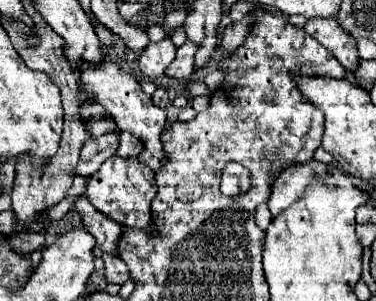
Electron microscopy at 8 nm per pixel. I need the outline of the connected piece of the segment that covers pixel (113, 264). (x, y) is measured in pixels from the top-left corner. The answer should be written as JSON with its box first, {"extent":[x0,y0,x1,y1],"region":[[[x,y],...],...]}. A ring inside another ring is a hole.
{"extent":[102,253,130,285],"region":[[[102,253],[102,261],[104,261],[104,271],[106,271],[106,283],[108,285],[122,285],[130,279],[128,269],[118,255]]]}

